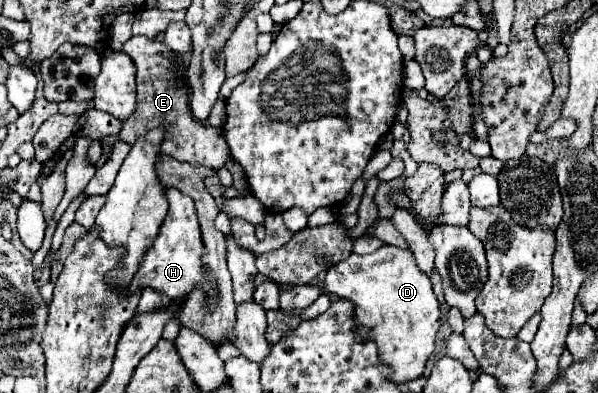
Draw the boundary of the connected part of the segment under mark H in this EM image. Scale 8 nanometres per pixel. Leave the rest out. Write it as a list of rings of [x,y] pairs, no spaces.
[[[175,188],[167,190],[167,200],[169,200],[167,218],[165,218],[153,246],[145,254],[143,264],[139,266],[137,274],[133,276],[129,288],[133,288],[131,292],[151,288],[155,292],[171,296],[171,300],[185,300],[197,286],[207,296],[209,310],[215,310],[215,306],[219,304],[219,288],[217,288],[213,278],[203,278],[205,276],[203,274],[205,248],[201,242],[203,238],[201,238],[201,228],[197,222],[195,202]]]

